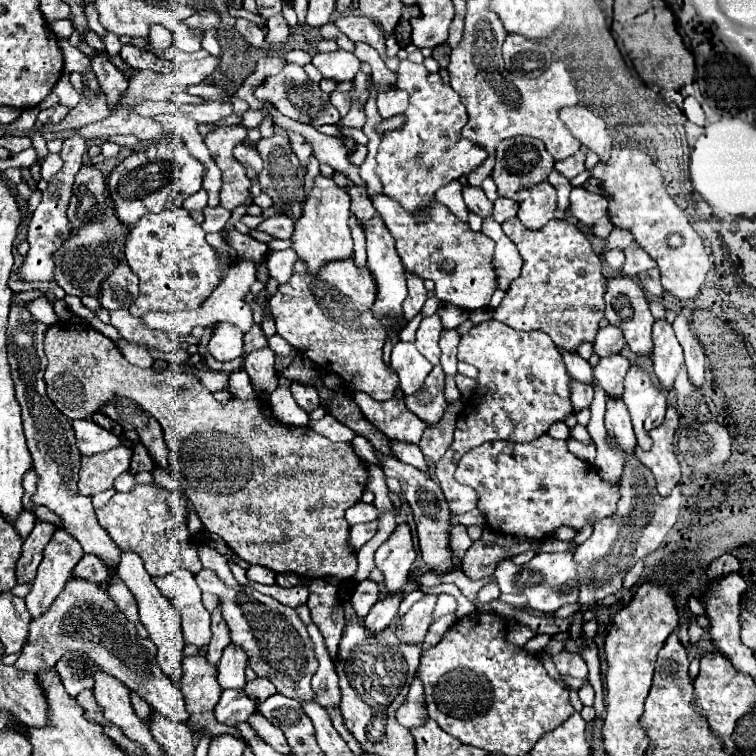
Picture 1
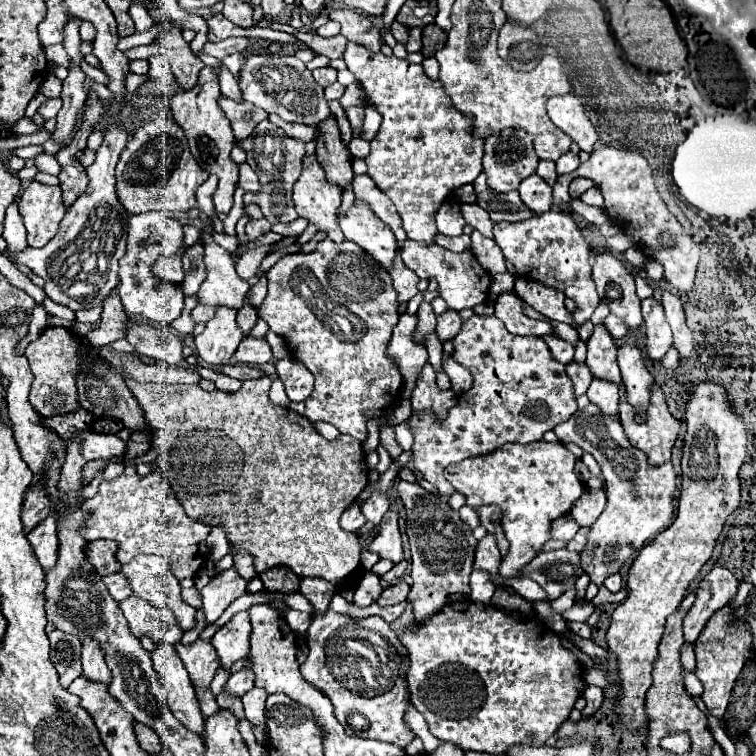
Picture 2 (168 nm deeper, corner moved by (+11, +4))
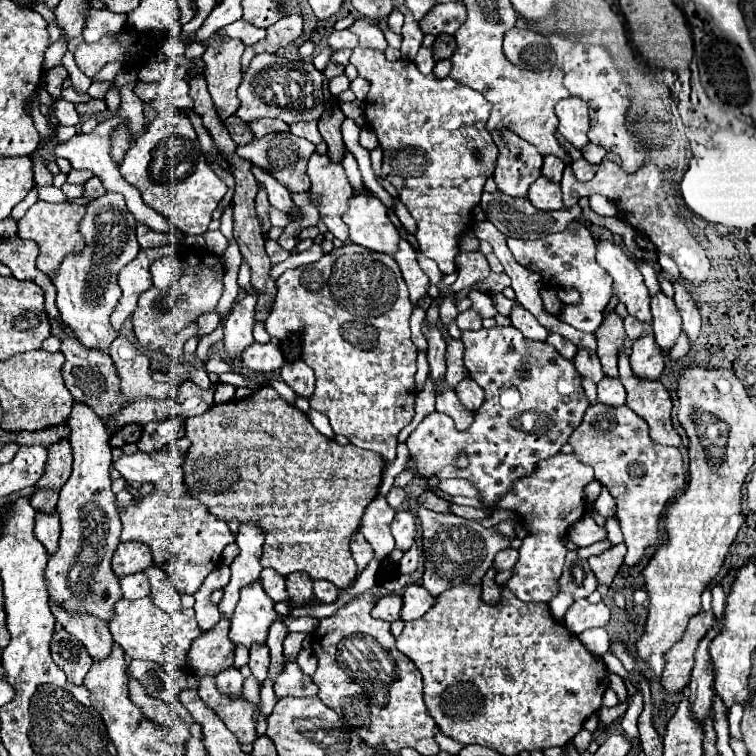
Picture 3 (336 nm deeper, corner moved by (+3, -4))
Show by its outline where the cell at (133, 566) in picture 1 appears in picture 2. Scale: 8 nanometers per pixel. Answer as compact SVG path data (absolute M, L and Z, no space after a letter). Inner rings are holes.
M157 646L151 654L153 666L161 676L161 682L169 694L169 708L173 710L175 718L181 720L191 732L203 738L203 724L205 718L199 710L199 702L195 696L195 688L187 676L181 658L177 656L173 646Z

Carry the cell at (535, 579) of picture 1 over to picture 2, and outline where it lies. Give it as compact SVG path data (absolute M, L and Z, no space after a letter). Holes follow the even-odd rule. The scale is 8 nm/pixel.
M571 550L541 552L541 556L533 558L529 568L525 568L523 572L523 576L535 580L551 600L559 598L563 592L575 586L581 574L581 558Z

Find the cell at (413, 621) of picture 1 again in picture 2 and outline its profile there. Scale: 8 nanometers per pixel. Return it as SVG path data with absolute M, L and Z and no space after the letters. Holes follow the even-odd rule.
M399 480L397 492L407 510L407 536L413 554L411 576L415 584L411 586L407 600L413 604L415 620L421 622L439 612L447 604L449 594L469 594L469 576L473 570L477 538L461 520L459 512L451 510L445 500L429 494L419 484Z

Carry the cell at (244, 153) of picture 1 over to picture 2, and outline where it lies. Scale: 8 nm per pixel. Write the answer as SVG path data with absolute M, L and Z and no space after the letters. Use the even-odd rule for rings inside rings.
M241 164L239 166L239 186L245 190L245 192L261 192L261 186L259 186L259 178L257 174L247 166L247 164Z

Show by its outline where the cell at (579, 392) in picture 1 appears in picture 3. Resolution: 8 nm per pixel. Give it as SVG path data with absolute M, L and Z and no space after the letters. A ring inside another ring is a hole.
M579 350L577 356L573 358L573 364L575 364L577 372L579 372L583 378L593 380L595 384L599 384L599 382L605 378L605 374L603 374L603 370L601 370L601 364L599 364L597 356L591 354L591 352L587 352L587 350Z

